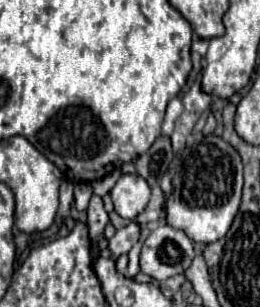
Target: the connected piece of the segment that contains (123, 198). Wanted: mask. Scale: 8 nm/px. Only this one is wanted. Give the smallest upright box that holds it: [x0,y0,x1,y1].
[111,174,151,220]

